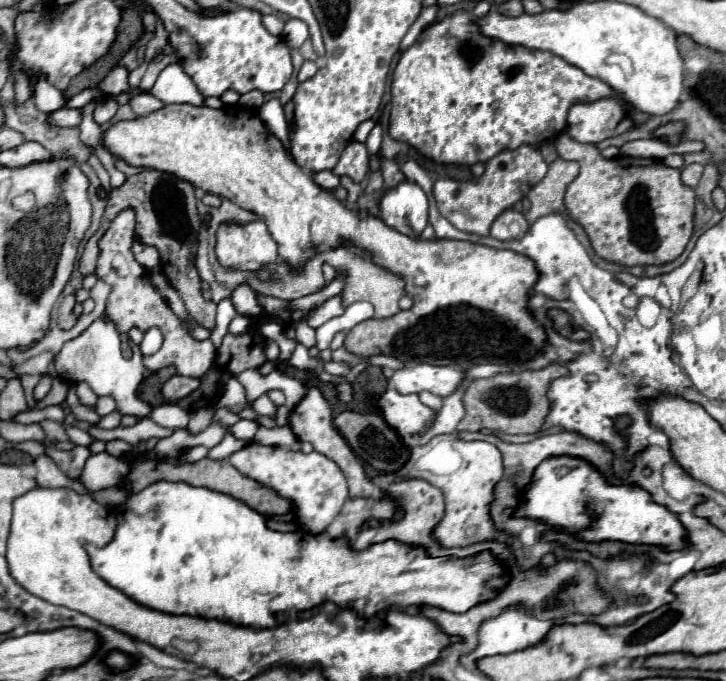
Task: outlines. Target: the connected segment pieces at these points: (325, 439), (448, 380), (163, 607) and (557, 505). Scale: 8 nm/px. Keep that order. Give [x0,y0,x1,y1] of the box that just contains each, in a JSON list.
[[290,388,384,498],[390,366,464,396],[86,482,510,628],[516,458,686,550]]

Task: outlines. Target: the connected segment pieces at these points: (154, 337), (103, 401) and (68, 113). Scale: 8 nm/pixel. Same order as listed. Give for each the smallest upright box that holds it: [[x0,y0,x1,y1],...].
[[140,328,162,356],[96,396,116,416],[48,108,80,126]]

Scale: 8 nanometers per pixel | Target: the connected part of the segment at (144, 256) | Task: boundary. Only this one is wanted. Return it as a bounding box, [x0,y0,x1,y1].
[132,240,160,270]

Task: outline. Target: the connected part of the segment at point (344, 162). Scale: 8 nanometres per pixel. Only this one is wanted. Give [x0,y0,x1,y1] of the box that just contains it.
[334,140,368,182]

